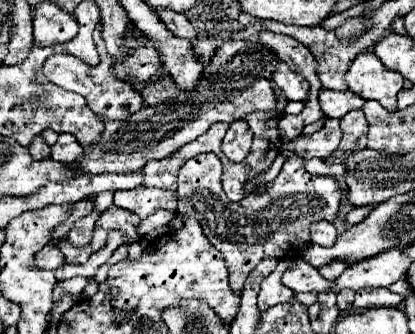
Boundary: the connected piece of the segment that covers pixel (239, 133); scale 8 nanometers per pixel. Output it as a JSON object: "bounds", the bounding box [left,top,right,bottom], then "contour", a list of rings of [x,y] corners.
{"bounds":[223,120,251,162],"contour":[[[237,120],[231,124],[231,128],[227,130],[225,138],[223,138],[223,152],[229,160],[233,162],[241,162],[247,154],[249,154],[249,148],[251,148],[251,128],[243,122],[243,120]]]}

